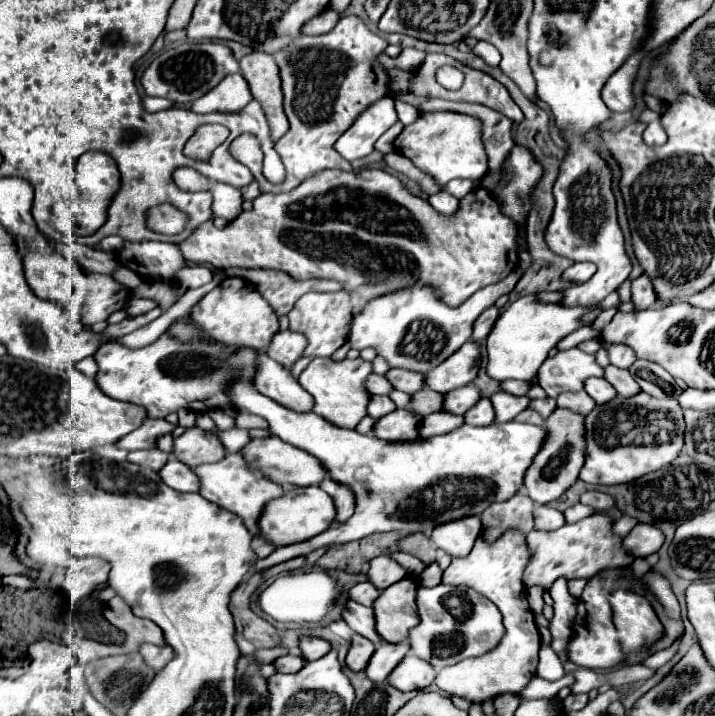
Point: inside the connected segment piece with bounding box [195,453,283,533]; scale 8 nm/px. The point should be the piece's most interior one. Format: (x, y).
(229, 483)

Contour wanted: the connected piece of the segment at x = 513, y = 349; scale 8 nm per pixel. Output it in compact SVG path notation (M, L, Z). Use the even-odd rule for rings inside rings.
M533 295L519 297L499 315L487 337L487 375L497 381L533 381L541 363L547 359L547 353L557 345L557 341L581 327L579 319L583 313L585 309L581 307L571 309L563 305L537 303Z

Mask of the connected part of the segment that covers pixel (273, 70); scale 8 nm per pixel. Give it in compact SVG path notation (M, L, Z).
M251 51L241 61L241 73L249 83L253 99L263 105L267 113L267 123L271 129L273 141L277 141L287 129L287 117L283 113L283 93L281 93L281 79L279 67L269 53Z

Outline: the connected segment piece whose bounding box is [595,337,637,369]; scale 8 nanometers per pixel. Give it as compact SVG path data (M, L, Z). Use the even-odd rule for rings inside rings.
M595 337L603 349L609 351L609 359L611 359L611 365L615 367L621 367L621 369L629 369L633 363L635 363L635 351L627 345L607 345L607 341L603 341L601 337Z

